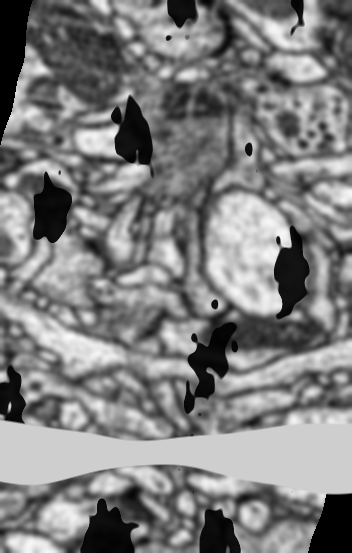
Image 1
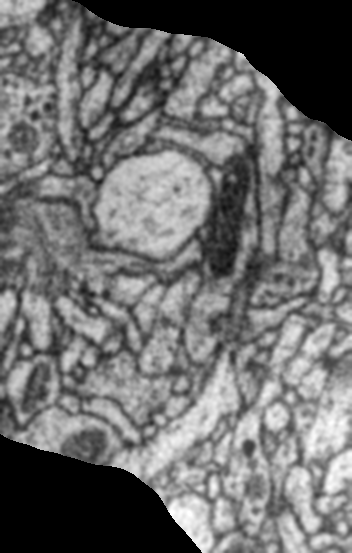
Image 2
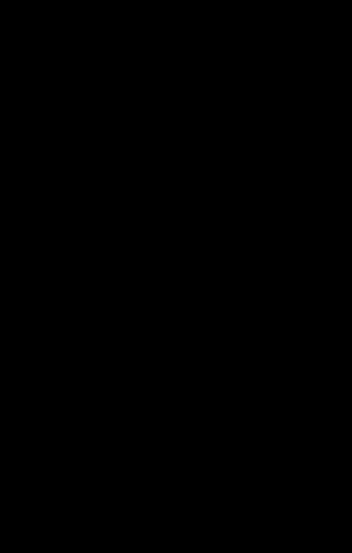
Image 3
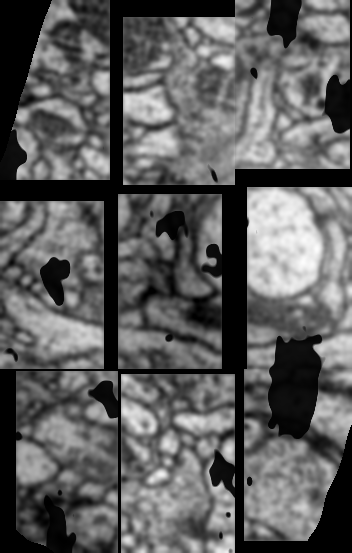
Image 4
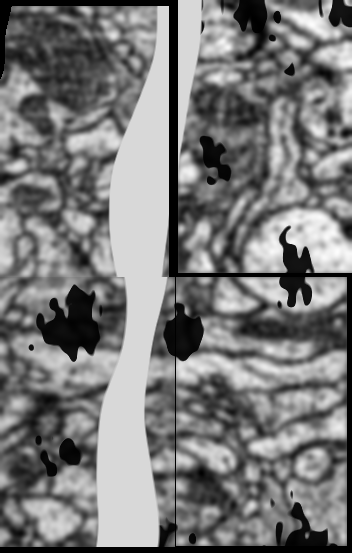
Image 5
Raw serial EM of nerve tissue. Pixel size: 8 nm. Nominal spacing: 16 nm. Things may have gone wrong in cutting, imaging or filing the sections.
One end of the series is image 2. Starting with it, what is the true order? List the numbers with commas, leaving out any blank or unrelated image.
2, 1, 4, 5

